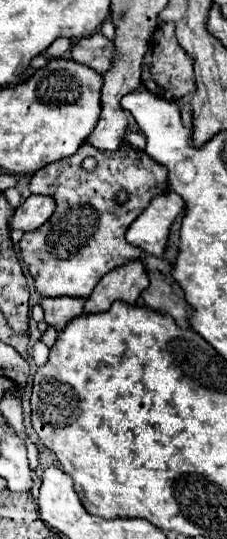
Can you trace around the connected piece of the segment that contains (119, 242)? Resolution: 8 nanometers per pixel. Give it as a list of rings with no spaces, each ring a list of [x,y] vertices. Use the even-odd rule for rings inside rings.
[[[83,143],[79,151],[71,157],[65,157],[61,161],[55,161],[43,169],[39,169],[31,183],[29,183],[31,193],[35,195],[49,195],[55,199],[55,211],[43,223],[37,231],[25,233],[19,247],[23,261],[27,263],[27,269],[35,281],[35,289],[43,297],[89,297],[99,279],[111,271],[113,267],[119,267],[131,259],[137,259],[141,255],[141,249],[131,245],[125,239],[125,231],[129,225],[145,211],[145,207],[151,203],[155,195],[161,195],[163,191],[169,191],[169,181],[167,181],[167,167],[153,161],[145,151],[133,149],[129,143],[121,143],[117,151],[101,151],[95,149],[91,143]],[[91,155],[97,159],[97,169],[93,173],[85,173],[81,169],[81,161]],[[125,191],[127,199],[125,203],[117,201],[117,195]]]

